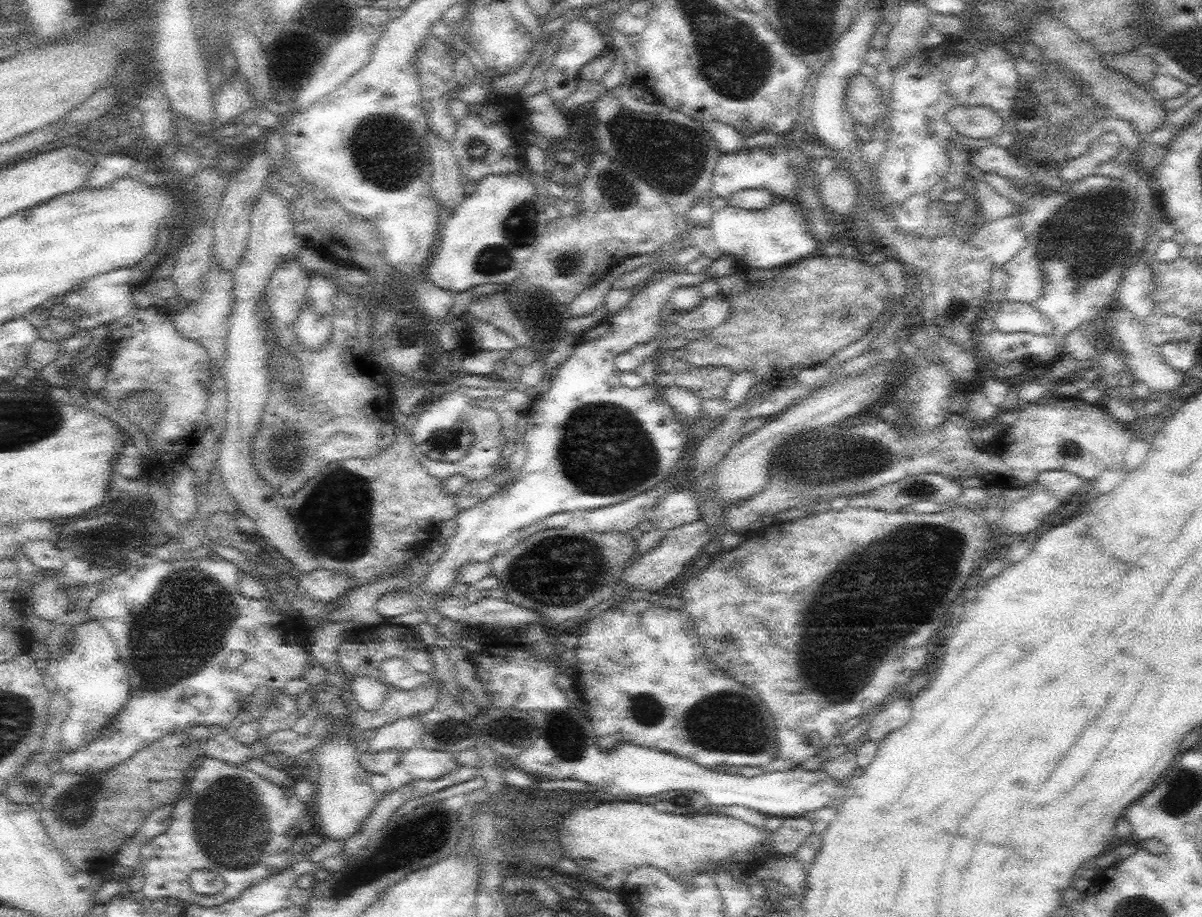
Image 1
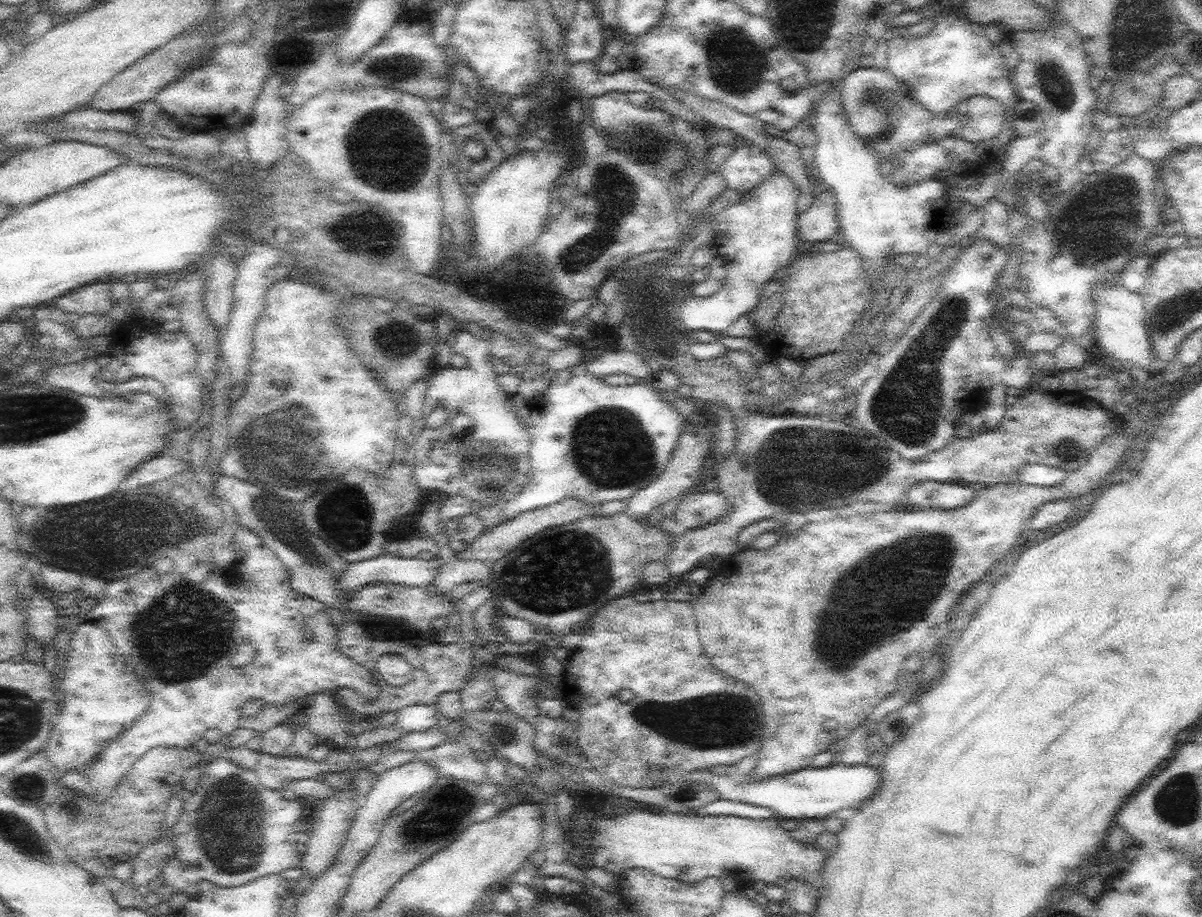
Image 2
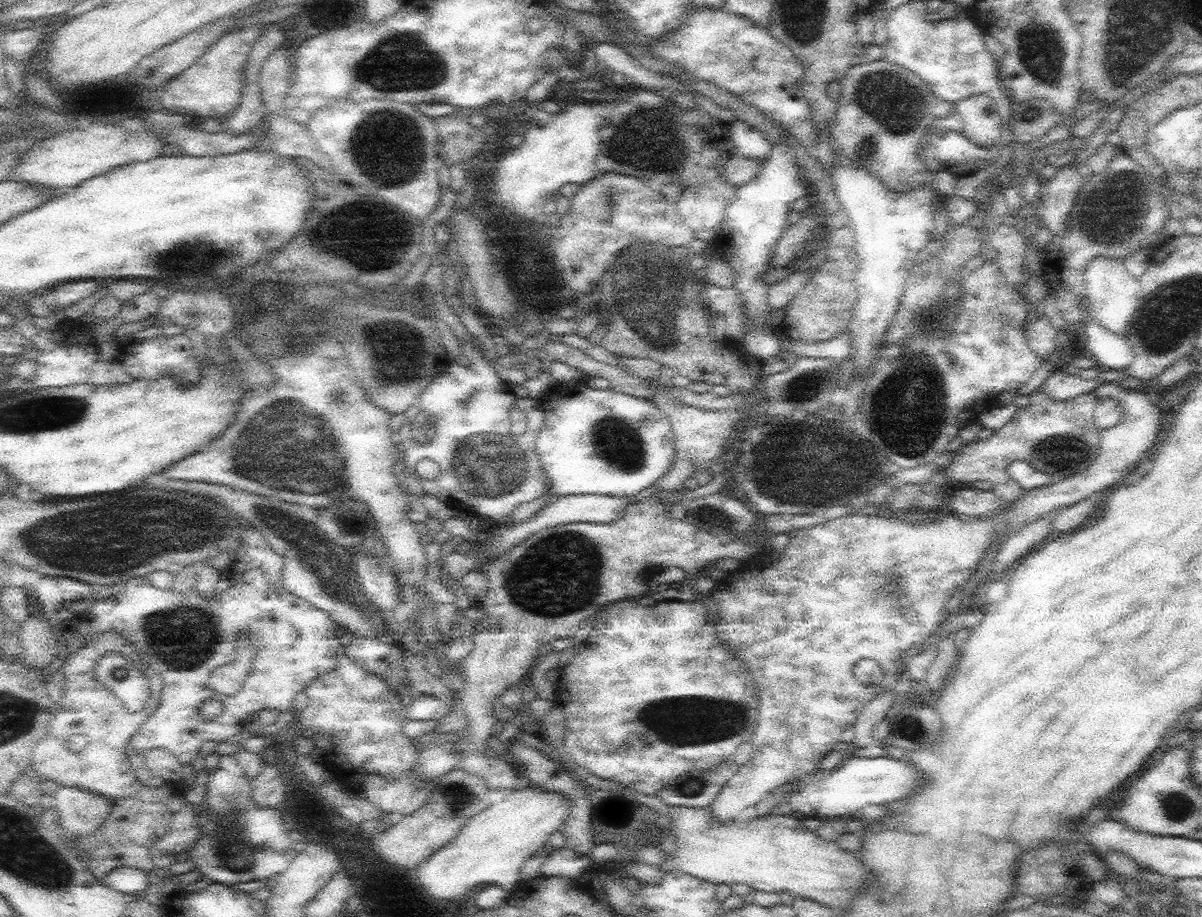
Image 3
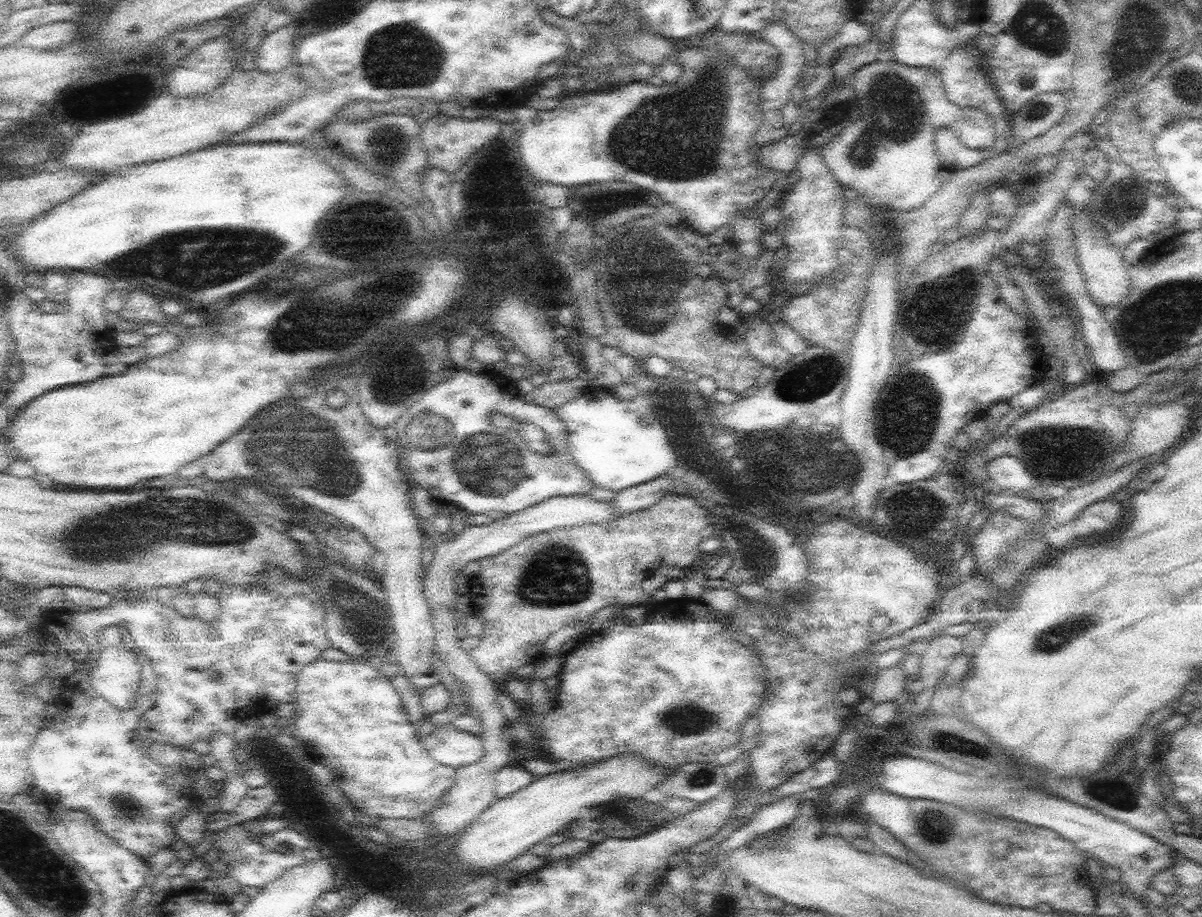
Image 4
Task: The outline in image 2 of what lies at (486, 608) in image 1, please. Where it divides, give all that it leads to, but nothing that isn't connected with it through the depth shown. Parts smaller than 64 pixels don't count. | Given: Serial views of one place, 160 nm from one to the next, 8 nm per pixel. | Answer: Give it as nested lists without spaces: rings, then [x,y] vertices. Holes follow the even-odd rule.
[[[371,582],[363,586],[355,597],[346,598],[343,603],[345,608],[350,608],[353,612],[361,612],[363,616],[367,614],[390,617],[390,619],[406,619],[414,625],[414,628],[425,631],[432,629],[432,620],[436,618],[446,618],[456,611],[456,605],[452,601],[450,593],[440,594],[435,590],[434,583],[428,586],[406,586],[405,584],[392,584],[387,582]]]

